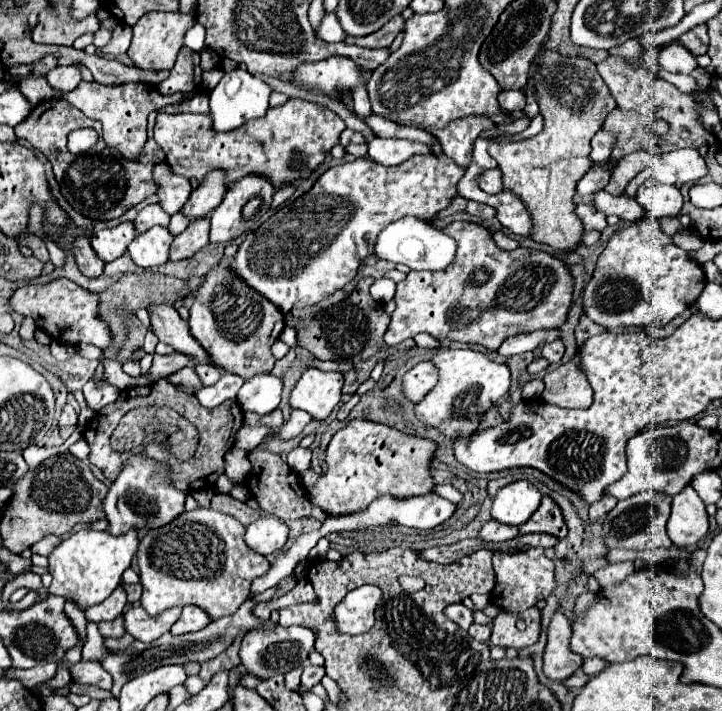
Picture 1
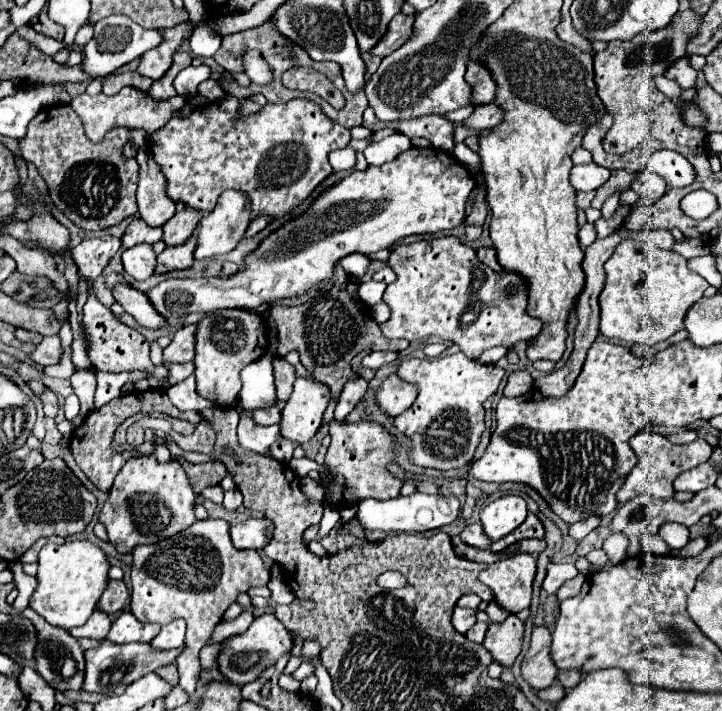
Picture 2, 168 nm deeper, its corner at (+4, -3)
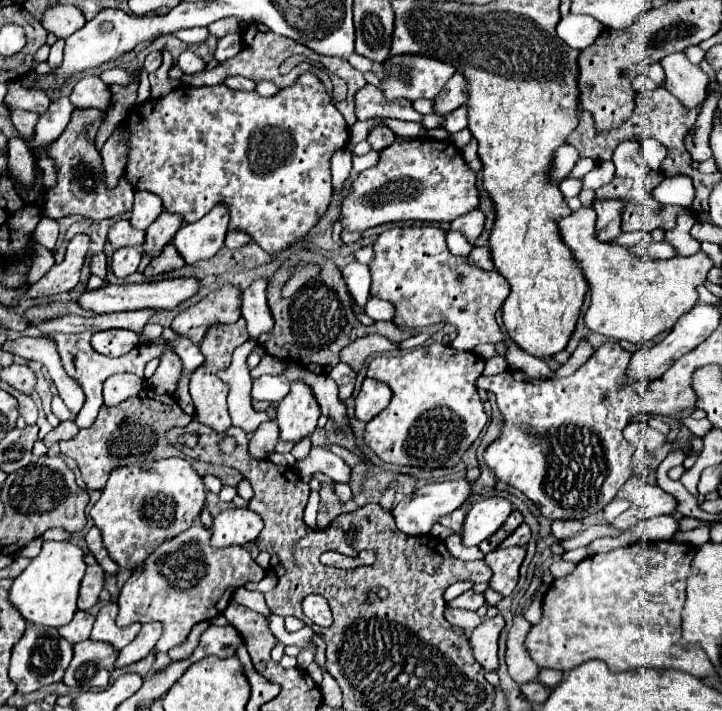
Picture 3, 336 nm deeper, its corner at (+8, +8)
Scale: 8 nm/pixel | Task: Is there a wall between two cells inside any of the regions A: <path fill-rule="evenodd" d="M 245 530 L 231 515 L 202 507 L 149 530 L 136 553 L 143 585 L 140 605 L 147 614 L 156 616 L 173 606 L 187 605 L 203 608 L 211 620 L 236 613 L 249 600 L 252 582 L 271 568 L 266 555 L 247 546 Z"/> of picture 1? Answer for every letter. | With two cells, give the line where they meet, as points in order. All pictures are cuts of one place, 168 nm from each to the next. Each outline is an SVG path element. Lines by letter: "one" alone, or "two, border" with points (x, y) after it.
A: one

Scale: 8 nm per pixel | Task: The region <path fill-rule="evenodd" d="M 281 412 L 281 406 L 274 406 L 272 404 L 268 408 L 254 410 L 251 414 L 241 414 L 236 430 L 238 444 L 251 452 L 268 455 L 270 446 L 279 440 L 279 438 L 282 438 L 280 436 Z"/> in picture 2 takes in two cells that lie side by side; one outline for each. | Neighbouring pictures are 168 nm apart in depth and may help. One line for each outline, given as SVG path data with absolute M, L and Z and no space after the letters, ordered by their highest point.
M272 404L268 408L252 411L252 417L255 419L256 424L260 424L261 426L270 426L281 423L281 412L281 406L274 406L274 404Z
M241 414L237 427L238 444L251 452L268 455L270 446L282 438L280 424L261 426L255 423L251 414Z

